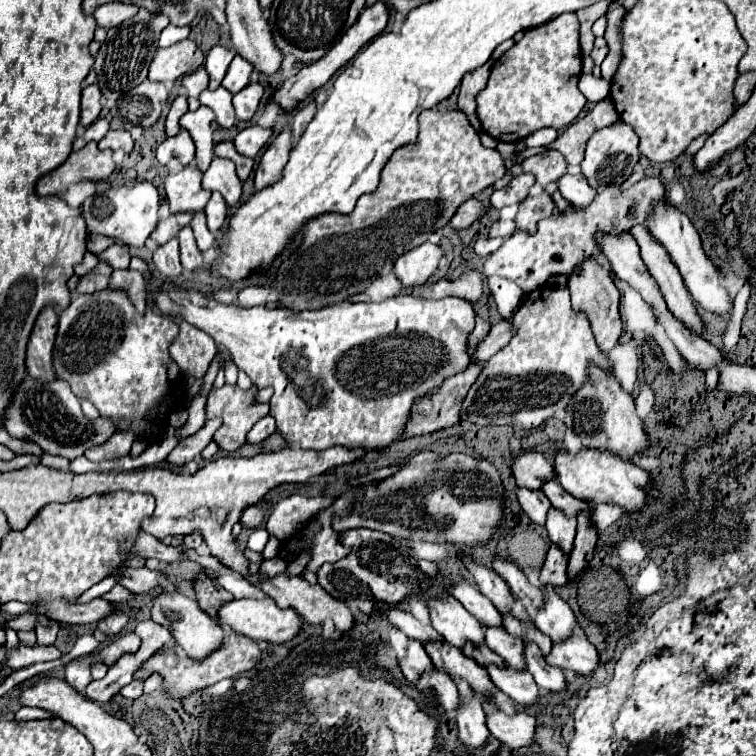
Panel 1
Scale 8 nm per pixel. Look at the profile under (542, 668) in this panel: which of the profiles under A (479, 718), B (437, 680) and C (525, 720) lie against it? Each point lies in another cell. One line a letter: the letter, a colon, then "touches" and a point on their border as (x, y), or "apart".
A: apart
B: apart
C: apart

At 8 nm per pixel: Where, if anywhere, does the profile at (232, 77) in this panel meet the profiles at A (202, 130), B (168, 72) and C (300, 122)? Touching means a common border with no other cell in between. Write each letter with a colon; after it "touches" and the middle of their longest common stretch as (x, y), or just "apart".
A: apart
B: apart
C: apart

